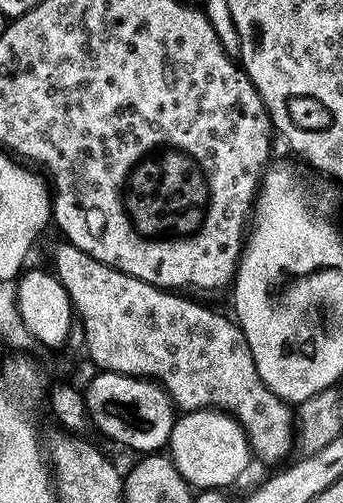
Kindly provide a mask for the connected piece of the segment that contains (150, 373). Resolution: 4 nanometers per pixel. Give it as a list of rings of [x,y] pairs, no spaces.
[[[66,240],[60,243],[51,254],[55,261],[53,273],[69,296],[74,317],[83,325],[86,357],[100,371],[150,379],[161,385],[174,405],[183,412],[222,410],[224,414],[230,414],[247,433],[251,453],[258,461],[260,458],[263,462],[279,462],[290,452],[291,445],[297,442],[296,415],[292,407],[261,380],[257,364],[253,364],[253,352],[249,352],[249,344],[238,321],[194,302],[191,299],[194,297],[162,290],[160,286],[115,270],[101,260],[93,260],[93,256],[81,252]]]

